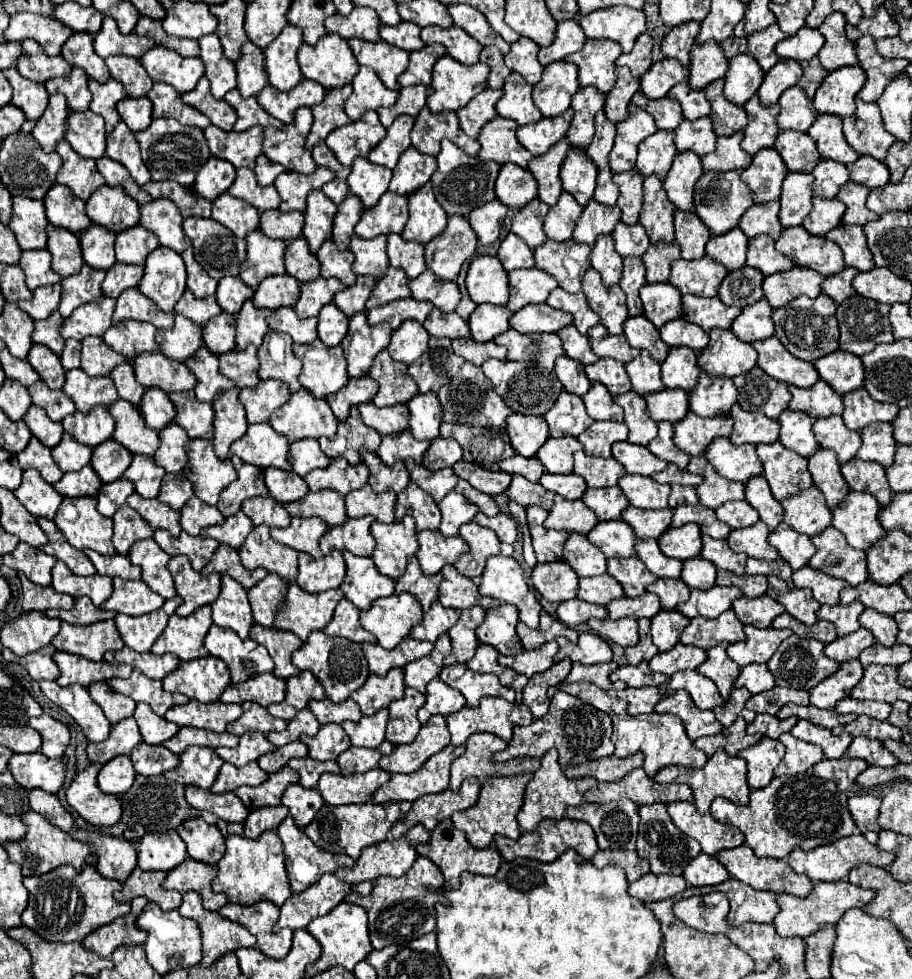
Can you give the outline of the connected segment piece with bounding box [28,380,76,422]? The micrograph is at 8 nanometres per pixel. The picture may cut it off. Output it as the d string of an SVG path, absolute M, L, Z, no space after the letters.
M42 380L34 382L34 384L28 388L28 392L30 392L32 404L44 408L46 414L48 414L48 418L52 418L52 420L56 420L56 422L60 422L64 416L76 412L76 406L74 406L72 398L68 398L62 390L52 390L52 388L48 388Z

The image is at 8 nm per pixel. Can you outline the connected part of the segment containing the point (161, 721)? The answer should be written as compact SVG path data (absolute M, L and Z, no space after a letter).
M136 704L134 718L140 726L140 734L146 744L162 744L180 730L176 724L168 722L166 718L156 716L148 704Z

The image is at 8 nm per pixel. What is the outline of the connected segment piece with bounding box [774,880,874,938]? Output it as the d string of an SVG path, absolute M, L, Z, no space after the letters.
M816 882L814 890L806 898L798 898L792 894L778 894L780 912L774 918L774 928L780 936L800 936L806 938L814 934L824 924L836 924L840 916L850 908L864 908L874 898L872 890L858 888L850 882Z

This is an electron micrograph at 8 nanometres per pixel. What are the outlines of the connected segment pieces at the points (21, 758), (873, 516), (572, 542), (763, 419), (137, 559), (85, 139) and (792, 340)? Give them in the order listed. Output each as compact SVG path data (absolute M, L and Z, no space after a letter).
M40 752L14 754L8 762L8 768L20 786L28 790L42 788L50 794L56 794L60 790L66 774L66 764L60 758L52 760Z
M850 490L842 504L834 508L832 526L844 534L852 548L868 550L880 536L884 536L878 510L880 504L872 494Z
M570 532L566 546L564 546L564 560L570 568L580 576L598 576L606 572L606 558L604 554L588 542L584 534Z
M738 404L732 406L730 416L734 420L734 430L730 440L734 444L768 444L778 440L778 422L770 420L760 412L746 412Z
M154 538L136 542L132 546L132 550L128 552L128 558L130 558L130 562L134 562L142 568L142 580L154 592L158 592L162 598L174 598L176 596L172 574L166 568L170 556L154 542Z
M86 110L70 112L66 120L66 136L70 146L84 158L102 158L106 152L106 130L104 118Z
M820 294L818 298L798 296L788 306L776 308L772 312L772 320L776 324L776 336L786 346L788 352L792 352L796 358L814 362L834 350L838 350L838 322L836 322L836 302L828 298L826 294Z

